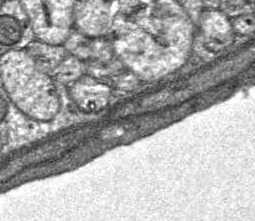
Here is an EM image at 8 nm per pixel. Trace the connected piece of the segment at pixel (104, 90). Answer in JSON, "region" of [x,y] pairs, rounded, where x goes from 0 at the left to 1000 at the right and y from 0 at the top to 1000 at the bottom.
{"region":[[[329,339],[271,385],[271,421],[314,493],[337,507],[416,498],[439,421],[431,348],[388,367]]]}

